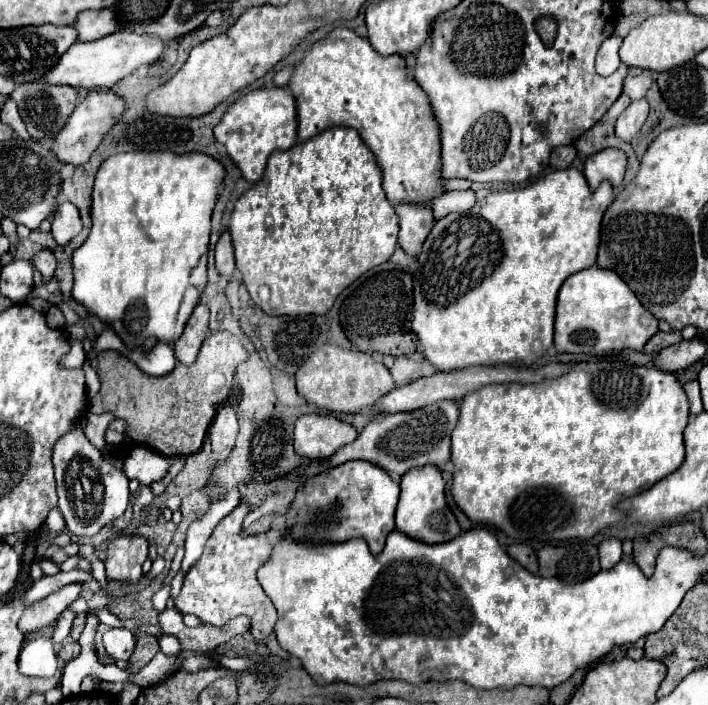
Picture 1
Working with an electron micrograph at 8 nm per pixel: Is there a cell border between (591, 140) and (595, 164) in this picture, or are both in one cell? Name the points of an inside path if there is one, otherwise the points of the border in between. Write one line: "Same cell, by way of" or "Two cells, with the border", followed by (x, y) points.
Two cells, with the border (584, 158), (597, 153), (597, 150), (603, 148), (620, 148), (624, 151), (627, 155), (627, 169), (621, 187)

